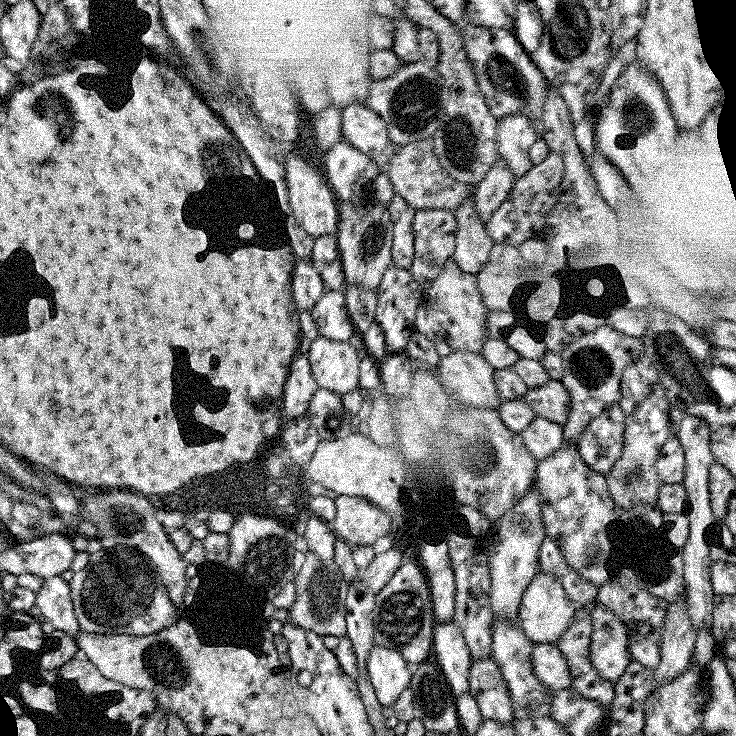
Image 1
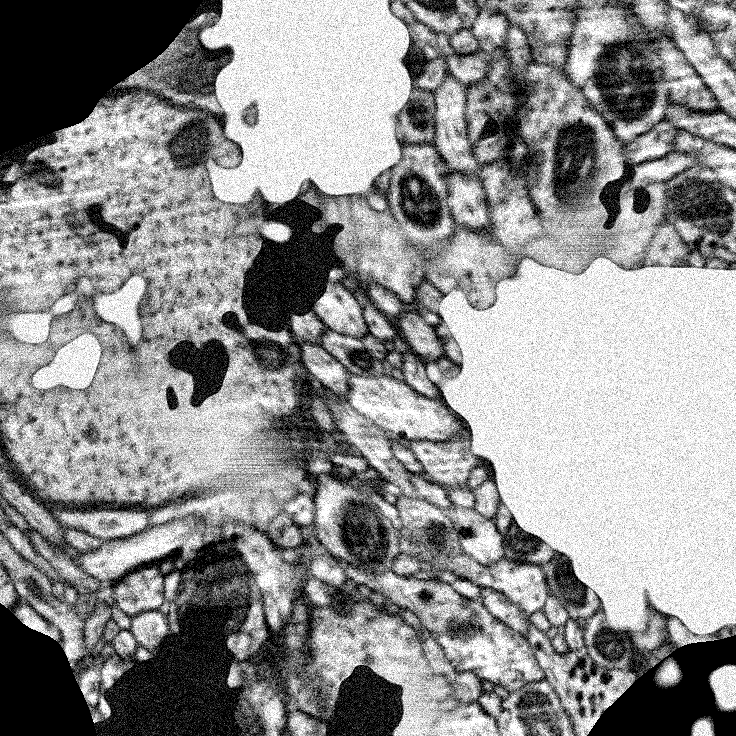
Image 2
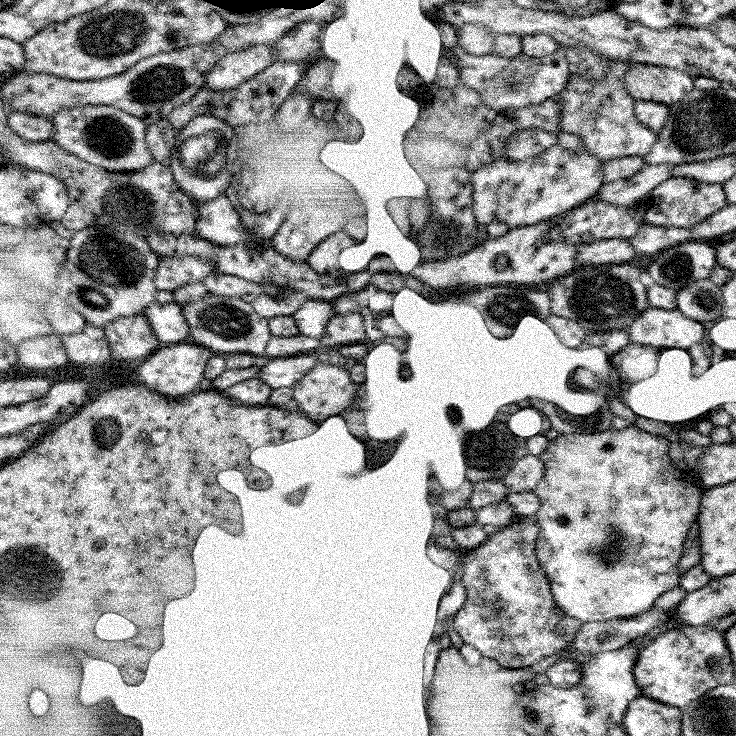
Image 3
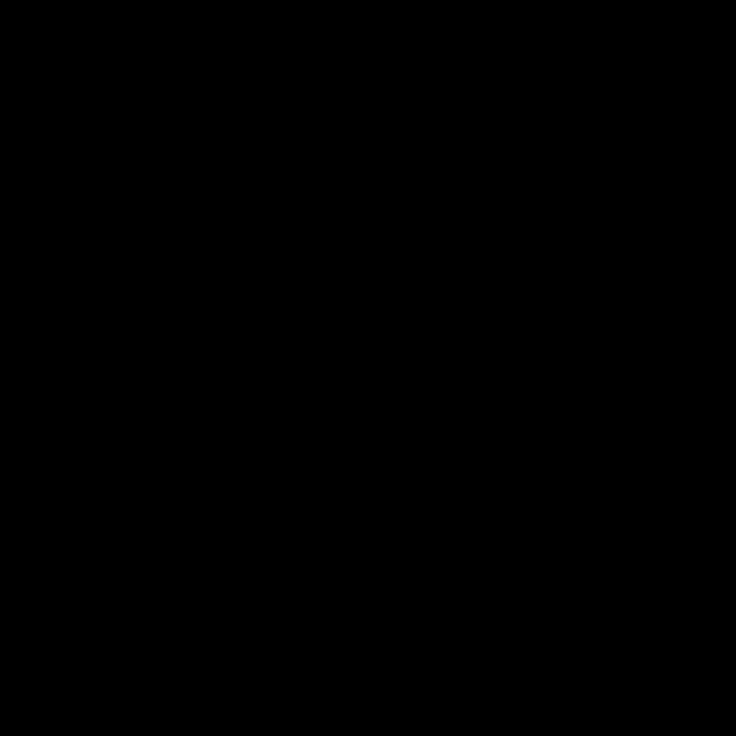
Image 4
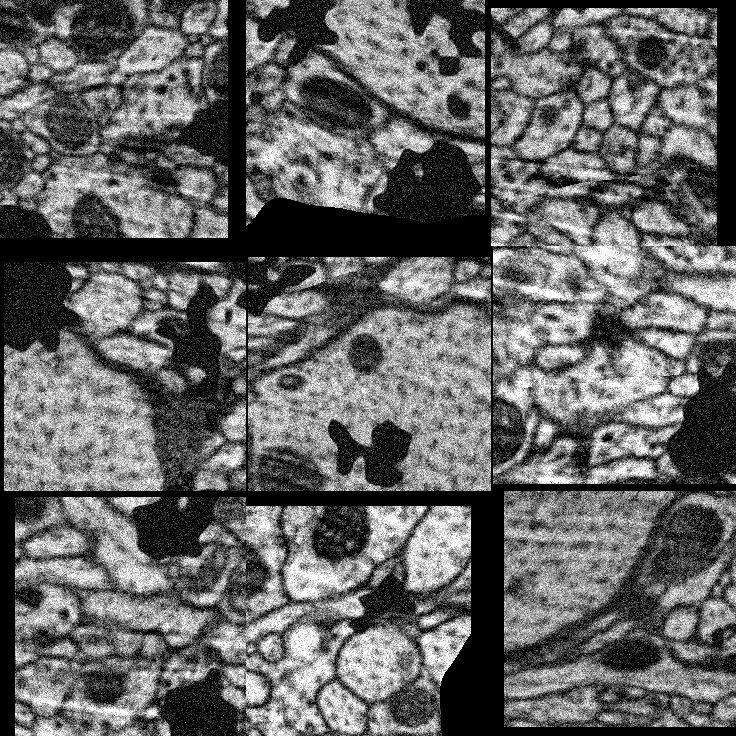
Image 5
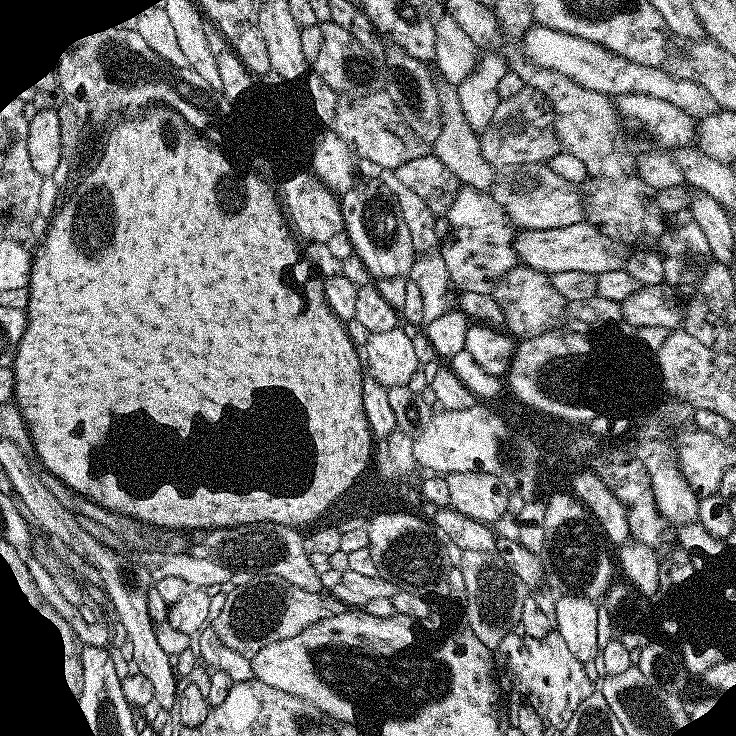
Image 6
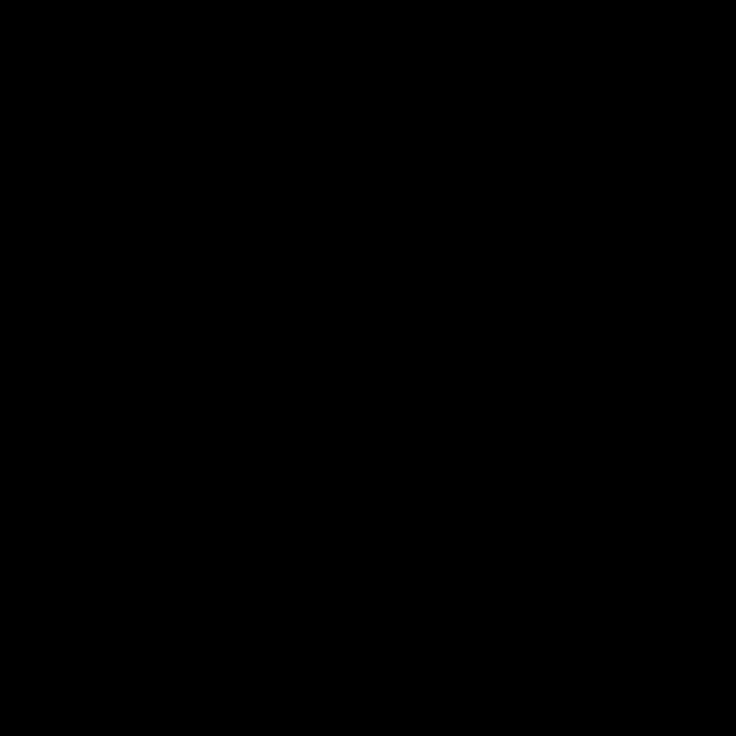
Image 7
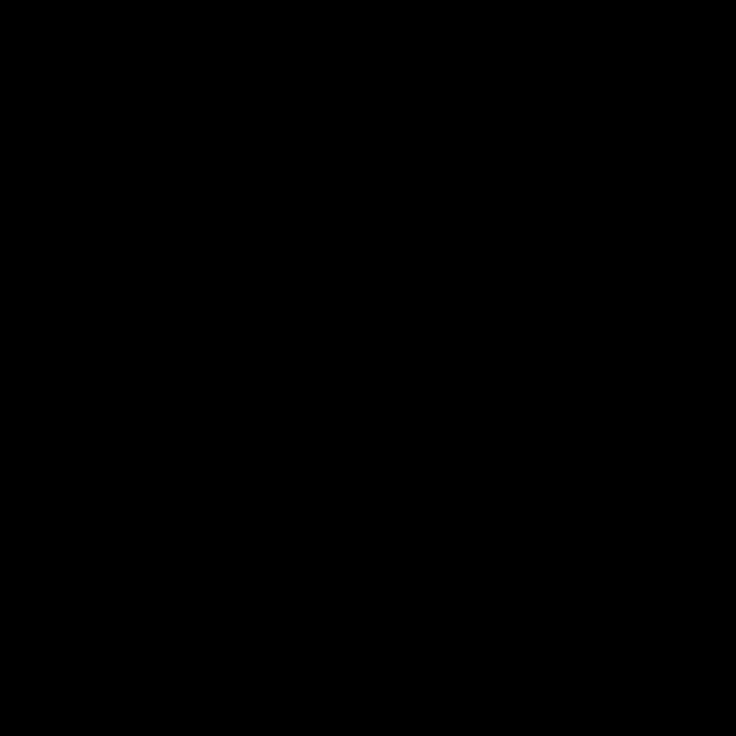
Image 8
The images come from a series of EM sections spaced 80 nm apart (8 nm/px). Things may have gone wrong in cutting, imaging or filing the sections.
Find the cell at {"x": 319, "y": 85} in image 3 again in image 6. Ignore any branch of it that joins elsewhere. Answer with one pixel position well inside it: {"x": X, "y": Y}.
{"x": 709, "y": 215}

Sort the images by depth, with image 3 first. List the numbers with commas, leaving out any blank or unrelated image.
3, 5, 6, 1, 2

